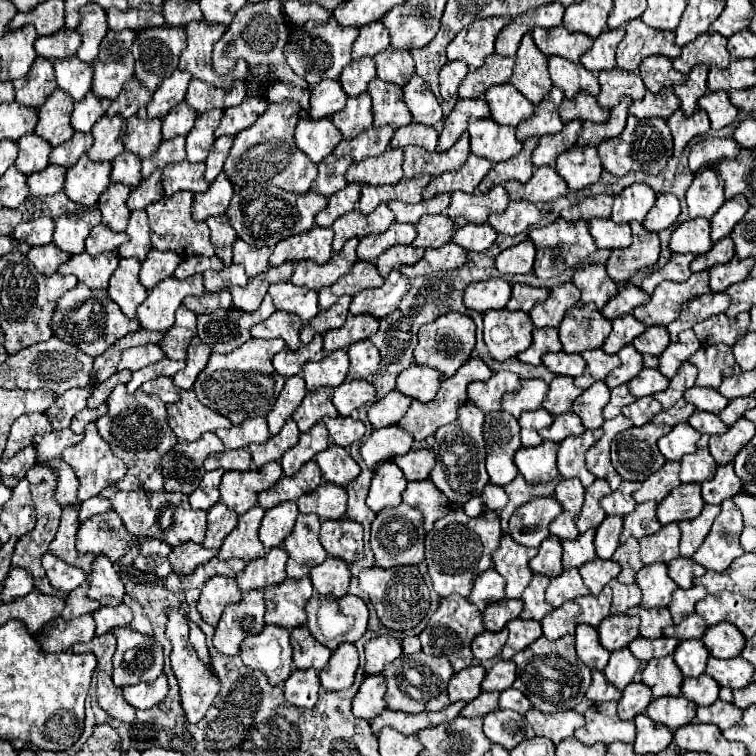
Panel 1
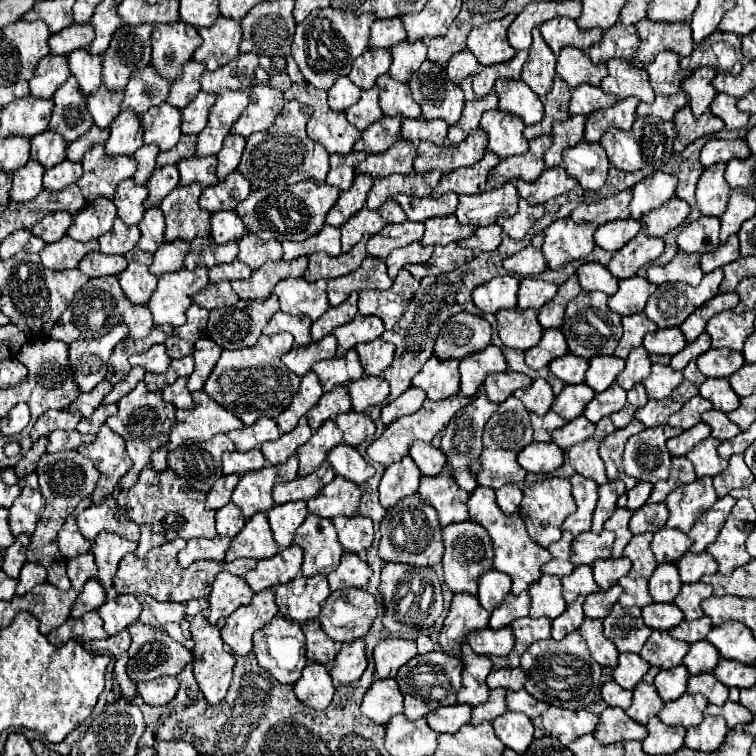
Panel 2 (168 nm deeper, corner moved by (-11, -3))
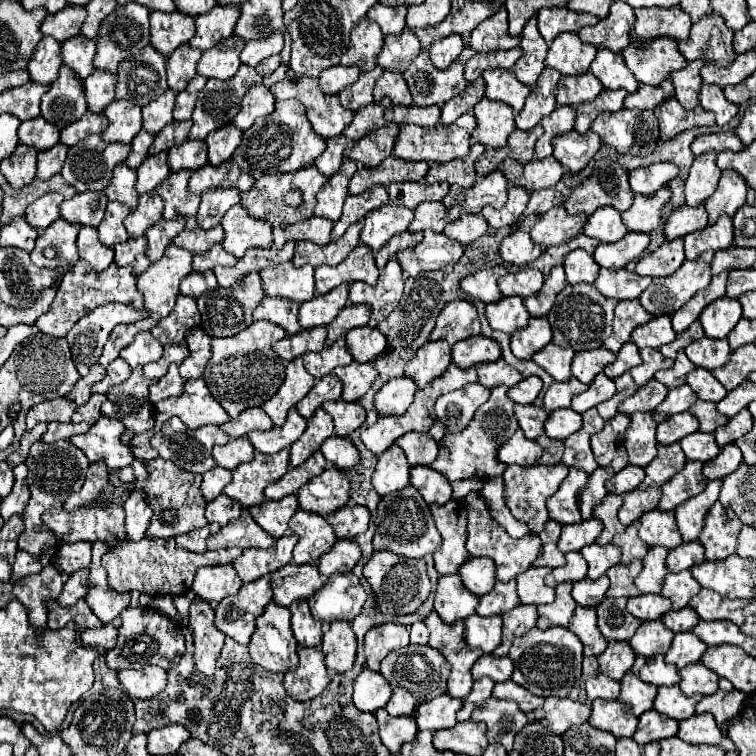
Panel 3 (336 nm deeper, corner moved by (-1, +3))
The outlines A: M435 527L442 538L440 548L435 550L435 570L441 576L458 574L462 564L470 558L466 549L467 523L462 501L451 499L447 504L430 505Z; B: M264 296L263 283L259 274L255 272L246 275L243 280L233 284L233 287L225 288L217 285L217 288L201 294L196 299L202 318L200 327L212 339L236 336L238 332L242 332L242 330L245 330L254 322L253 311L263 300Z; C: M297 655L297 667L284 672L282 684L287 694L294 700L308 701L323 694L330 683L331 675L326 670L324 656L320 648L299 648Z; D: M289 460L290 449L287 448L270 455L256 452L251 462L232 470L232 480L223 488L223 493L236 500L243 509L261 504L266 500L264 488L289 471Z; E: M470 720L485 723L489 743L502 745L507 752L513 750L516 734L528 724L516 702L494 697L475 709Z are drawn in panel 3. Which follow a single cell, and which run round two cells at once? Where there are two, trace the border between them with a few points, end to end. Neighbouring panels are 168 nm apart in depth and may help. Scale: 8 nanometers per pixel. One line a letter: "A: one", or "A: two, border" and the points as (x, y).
A: one
B: one
C: one
D: one
E: one

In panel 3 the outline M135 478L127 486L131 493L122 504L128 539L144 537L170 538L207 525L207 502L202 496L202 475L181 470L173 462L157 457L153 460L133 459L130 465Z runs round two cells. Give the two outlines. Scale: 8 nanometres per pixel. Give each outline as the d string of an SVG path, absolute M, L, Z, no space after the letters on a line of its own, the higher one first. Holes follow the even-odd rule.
M160 457L153 460L134 458L130 466L135 478L127 486L131 492L141 489L152 511L146 537L170 538L207 525L207 502L201 489L202 475L181 470L173 462Z
M141 489L132 491L122 504L125 512L125 529L128 539L139 541L146 537L152 511Z

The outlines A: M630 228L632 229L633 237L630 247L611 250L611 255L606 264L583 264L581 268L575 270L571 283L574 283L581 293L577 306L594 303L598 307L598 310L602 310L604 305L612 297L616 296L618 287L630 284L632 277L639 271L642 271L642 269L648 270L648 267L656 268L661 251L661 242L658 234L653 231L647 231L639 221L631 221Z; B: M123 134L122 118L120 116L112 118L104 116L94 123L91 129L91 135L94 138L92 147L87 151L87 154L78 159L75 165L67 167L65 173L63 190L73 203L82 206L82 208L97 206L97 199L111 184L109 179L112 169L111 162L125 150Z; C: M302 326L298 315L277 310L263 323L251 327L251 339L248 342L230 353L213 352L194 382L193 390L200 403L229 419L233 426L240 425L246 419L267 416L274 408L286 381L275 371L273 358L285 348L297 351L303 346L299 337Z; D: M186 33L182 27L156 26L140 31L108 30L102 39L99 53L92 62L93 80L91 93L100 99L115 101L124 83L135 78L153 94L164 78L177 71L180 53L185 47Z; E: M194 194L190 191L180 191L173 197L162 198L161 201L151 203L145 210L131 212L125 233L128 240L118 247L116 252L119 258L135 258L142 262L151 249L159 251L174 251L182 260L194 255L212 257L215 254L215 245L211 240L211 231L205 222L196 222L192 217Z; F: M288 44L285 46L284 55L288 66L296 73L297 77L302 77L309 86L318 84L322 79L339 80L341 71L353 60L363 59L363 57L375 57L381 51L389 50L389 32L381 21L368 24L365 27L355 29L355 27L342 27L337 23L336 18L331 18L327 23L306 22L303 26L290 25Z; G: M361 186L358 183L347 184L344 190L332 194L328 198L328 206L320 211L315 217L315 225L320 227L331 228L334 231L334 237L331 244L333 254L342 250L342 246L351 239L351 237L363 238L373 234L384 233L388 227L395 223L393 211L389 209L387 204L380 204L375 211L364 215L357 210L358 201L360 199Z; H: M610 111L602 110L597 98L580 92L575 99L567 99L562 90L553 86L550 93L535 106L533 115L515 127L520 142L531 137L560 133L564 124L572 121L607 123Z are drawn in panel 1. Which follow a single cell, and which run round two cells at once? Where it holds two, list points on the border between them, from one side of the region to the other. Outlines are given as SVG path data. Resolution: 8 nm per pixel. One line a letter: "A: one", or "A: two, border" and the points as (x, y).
A: two, border (605, 264), (607, 274), (617, 287)
B: two, border (87, 154), (92, 160), (110, 162)
C: two, border (251, 338), (267, 339), (278, 337), (283, 340), (285, 347)
D: two, border (136, 32), (130, 48), (134, 60), (134, 77)
E: two, border (145, 209), (149, 229), (152, 248)
F: two, border (359, 30), (350, 50), (350, 56), (353, 59)
G: two, border (356, 210), (354, 209), (342, 214), (331, 225), (331, 228)
H: two, border (564, 97), (559, 105), (558, 115), (565, 123)

